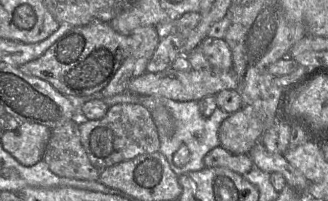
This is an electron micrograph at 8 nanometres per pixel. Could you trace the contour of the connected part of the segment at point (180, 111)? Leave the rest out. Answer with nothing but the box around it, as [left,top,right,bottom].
[139,95,230,177]

